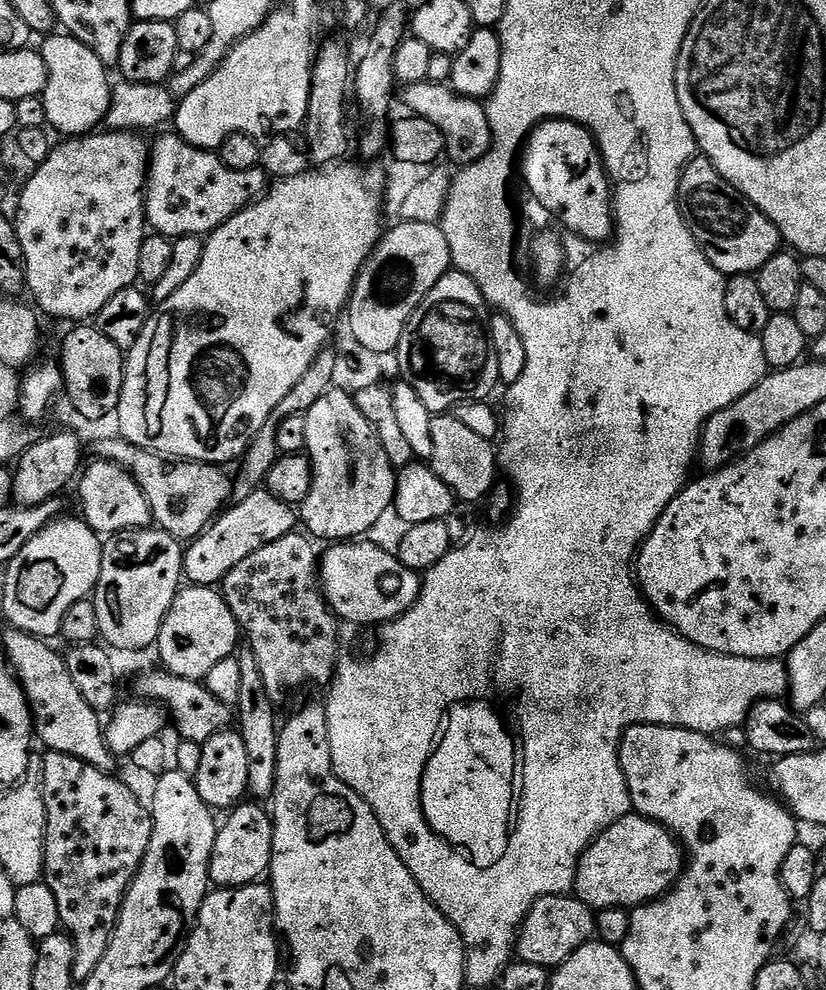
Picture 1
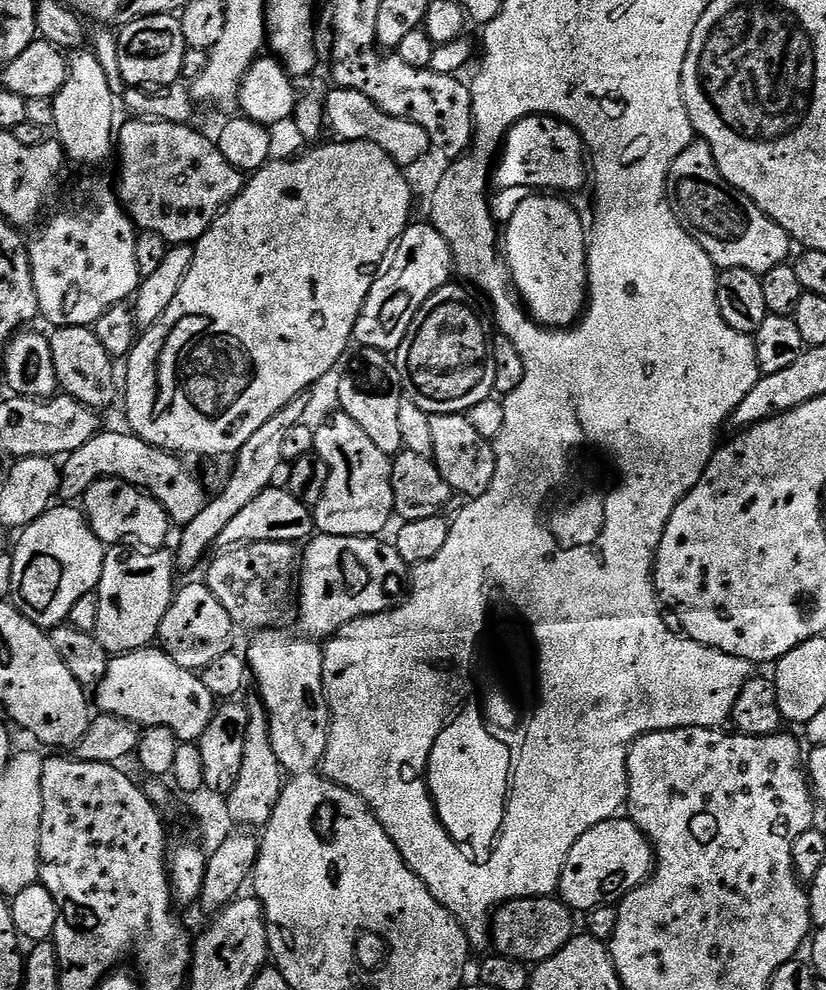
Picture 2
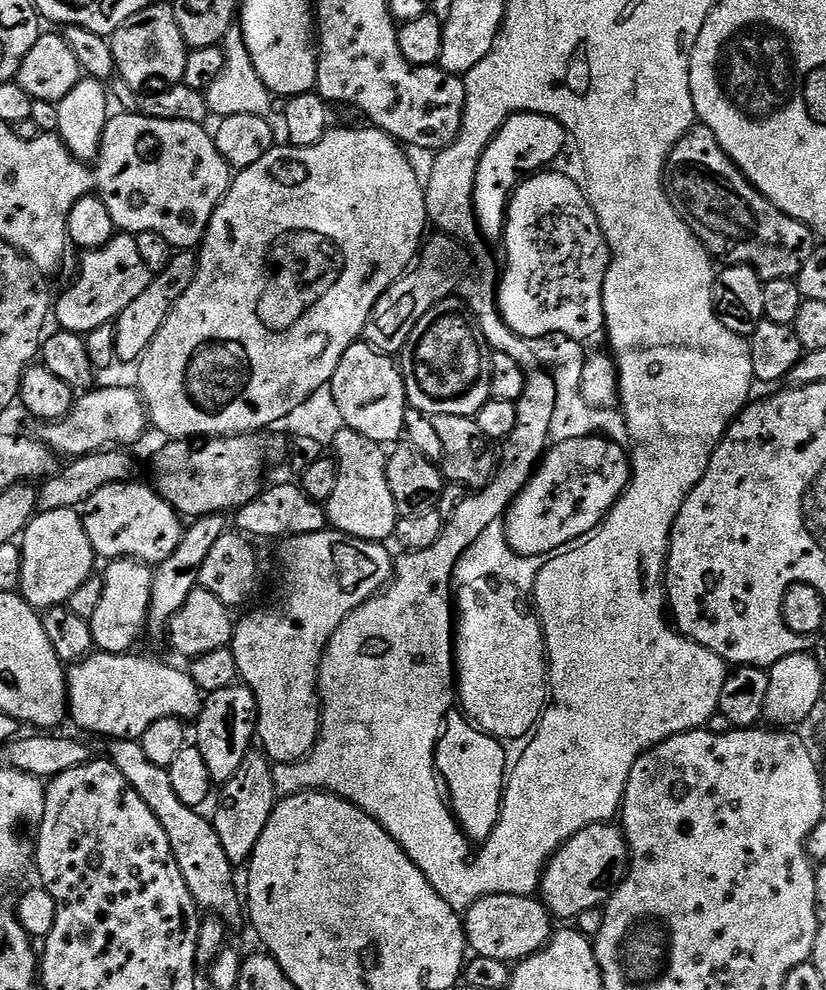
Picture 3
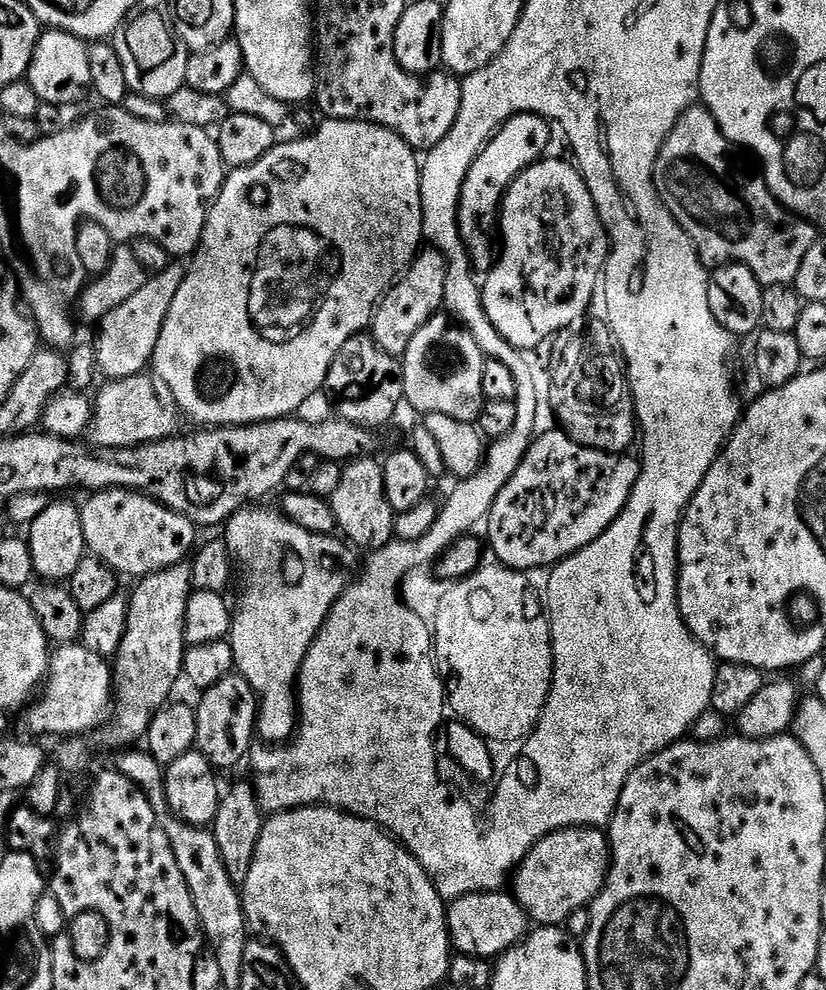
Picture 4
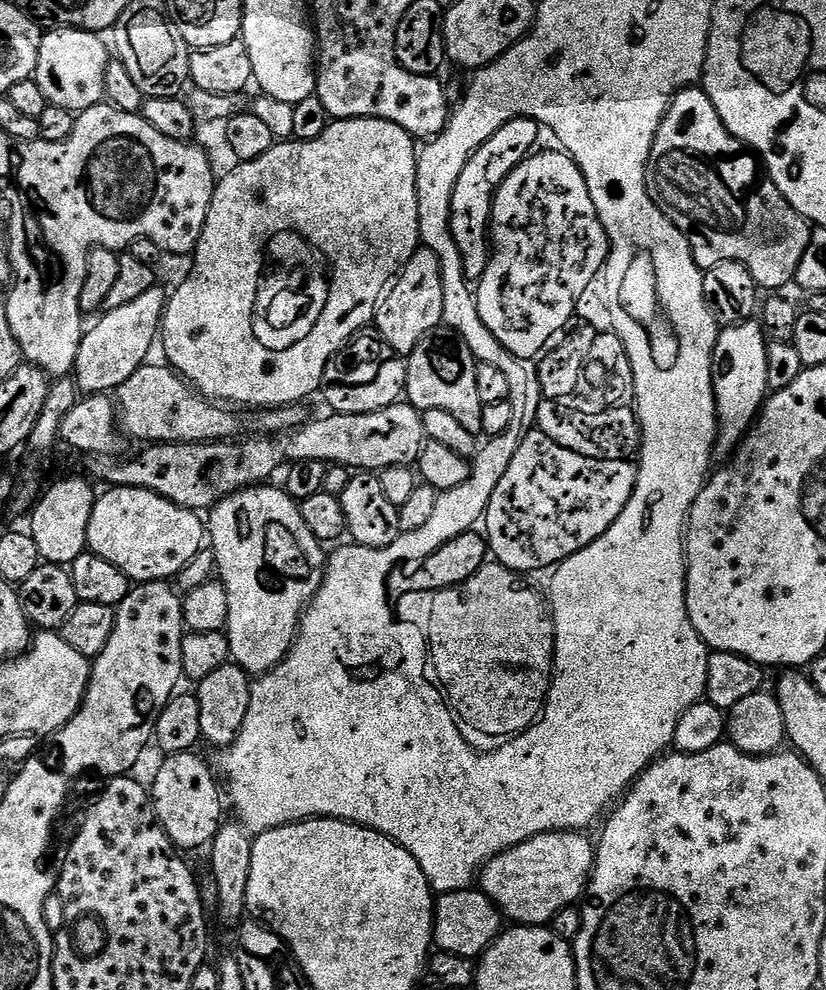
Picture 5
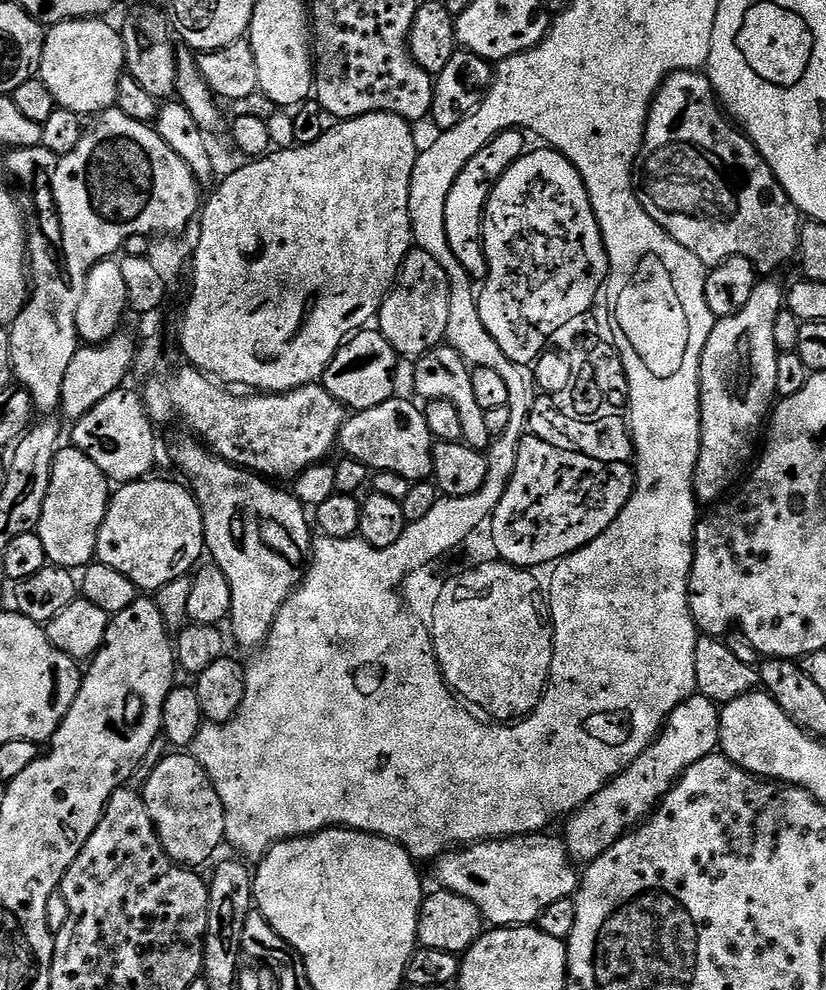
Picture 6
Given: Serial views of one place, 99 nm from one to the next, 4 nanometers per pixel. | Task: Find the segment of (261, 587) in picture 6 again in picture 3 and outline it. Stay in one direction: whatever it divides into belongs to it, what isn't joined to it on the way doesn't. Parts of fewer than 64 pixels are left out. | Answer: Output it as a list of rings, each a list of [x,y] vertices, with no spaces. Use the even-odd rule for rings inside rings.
[[[325,530],[314,534],[302,534],[301,536],[289,536],[283,541],[280,548],[280,568],[284,571],[284,585],[280,588],[280,604],[272,604],[269,608],[260,608],[257,612],[252,612],[249,616],[239,617],[238,630],[233,631],[231,650],[234,654],[234,662],[238,662],[240,671],[239,679],[247,684],[248,689],[254,694],[258,702],[258,714],[256,715],[256,735],[262,745],[262,751],[269,760],[276,764],[294,764],[304,759],[311,752],[320,737],[320,663],[324,657],[324,651],[328,645],[328,639],[342,626],[342,622],[358,606],[362,606],[367,600],[371,600],[393,579],[394,576],[394,556],[387,552],[383,543],[375,540],[355,540],[353,536],[346,535],[345,532],[335,530]]]

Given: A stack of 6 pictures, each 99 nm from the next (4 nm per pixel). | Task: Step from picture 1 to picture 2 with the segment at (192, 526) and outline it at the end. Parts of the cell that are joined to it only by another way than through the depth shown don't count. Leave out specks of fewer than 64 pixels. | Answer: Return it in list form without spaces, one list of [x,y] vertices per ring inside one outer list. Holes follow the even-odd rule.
[[[102,430],[82,450],[72,452],[62,464],[60,474],[59,499],[64,502],[76,502],[83,497],[90,486],[99,480],[124,480],[148,493],[164,507],[169,521],[173,525],[183,526],[193,521],[204,505],[208,503],[209,493],[204,493],[204,484],[183,464],[181,457],[165,448],[155,448],[141,436],[131,431],[108,432]]]

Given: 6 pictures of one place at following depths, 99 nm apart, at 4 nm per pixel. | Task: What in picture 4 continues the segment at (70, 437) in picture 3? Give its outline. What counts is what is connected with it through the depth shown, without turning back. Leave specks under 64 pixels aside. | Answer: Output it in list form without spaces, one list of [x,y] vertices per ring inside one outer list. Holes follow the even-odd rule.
[[[141,374],[121,380],[108,380],[105,385],[105,388],[94,396],[92,406],[90,437],[92,436],[91,443],[95,447],[133,448],[139,444],[168,440],[177,435],[177,413],[164,405],[165,397],[151,375]]]

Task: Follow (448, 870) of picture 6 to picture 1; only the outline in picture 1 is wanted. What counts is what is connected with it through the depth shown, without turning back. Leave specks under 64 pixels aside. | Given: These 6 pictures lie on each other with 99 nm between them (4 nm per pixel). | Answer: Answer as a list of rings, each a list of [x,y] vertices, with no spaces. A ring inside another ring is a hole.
[[[629,814],[600,833],[580,855],[574,895],[593,910],[631,910],[663,896],[680,879],[685,863],[686,853],[680,841],[668,829],[645,816]]]

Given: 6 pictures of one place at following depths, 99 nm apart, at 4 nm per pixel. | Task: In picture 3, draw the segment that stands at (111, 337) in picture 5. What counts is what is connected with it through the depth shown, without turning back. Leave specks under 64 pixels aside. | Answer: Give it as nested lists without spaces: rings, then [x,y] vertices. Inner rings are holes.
[[[177,251],[173,255],[170,266],[166,266],[166,270],[159,273],[153,279],[152,284],[146,286],[146,290],[142,290],[142,294],[138,294],[138,298],[134,298],[134,302],[130,302],[130,306],[126,306],[126,310],[122,310],[122,314],[114,321],[117,361],[136,362],[144,355],[150,342],[154,342],[158,330],[162,330],[172,305],[176,303],[179,296],[186,294],[186,290],[191,286],[192,279],[196,276],[197,263],[197,257],[191,251]]]

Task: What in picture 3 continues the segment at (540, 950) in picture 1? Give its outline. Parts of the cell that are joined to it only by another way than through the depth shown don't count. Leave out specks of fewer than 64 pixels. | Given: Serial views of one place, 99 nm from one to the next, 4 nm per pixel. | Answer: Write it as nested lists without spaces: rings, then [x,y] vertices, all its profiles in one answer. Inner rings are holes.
[[[494,894],[481,900],[476,900],[468,911],[463,913],[464,937],[468,939],[468,947],[482,958],[498,958],[498,962],[515,965],[542,950],[551,940],[554,931],[554,917],[544,905],[543,900],[535,895],[515,896],[514,894]]]

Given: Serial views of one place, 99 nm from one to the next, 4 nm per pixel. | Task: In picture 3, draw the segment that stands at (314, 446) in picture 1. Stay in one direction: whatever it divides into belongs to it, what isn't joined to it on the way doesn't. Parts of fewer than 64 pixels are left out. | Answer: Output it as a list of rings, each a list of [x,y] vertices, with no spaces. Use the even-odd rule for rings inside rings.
[[[344,427],[330,443],[336,448],[334,459],[338,466],[338,486],[330,494],[326,511],[328,523],[337,532],[345,532],[355,540],[388,542],[396,535],[396,507],[390,482],[386,482],[388,458],[385,449],[370,438]]]

